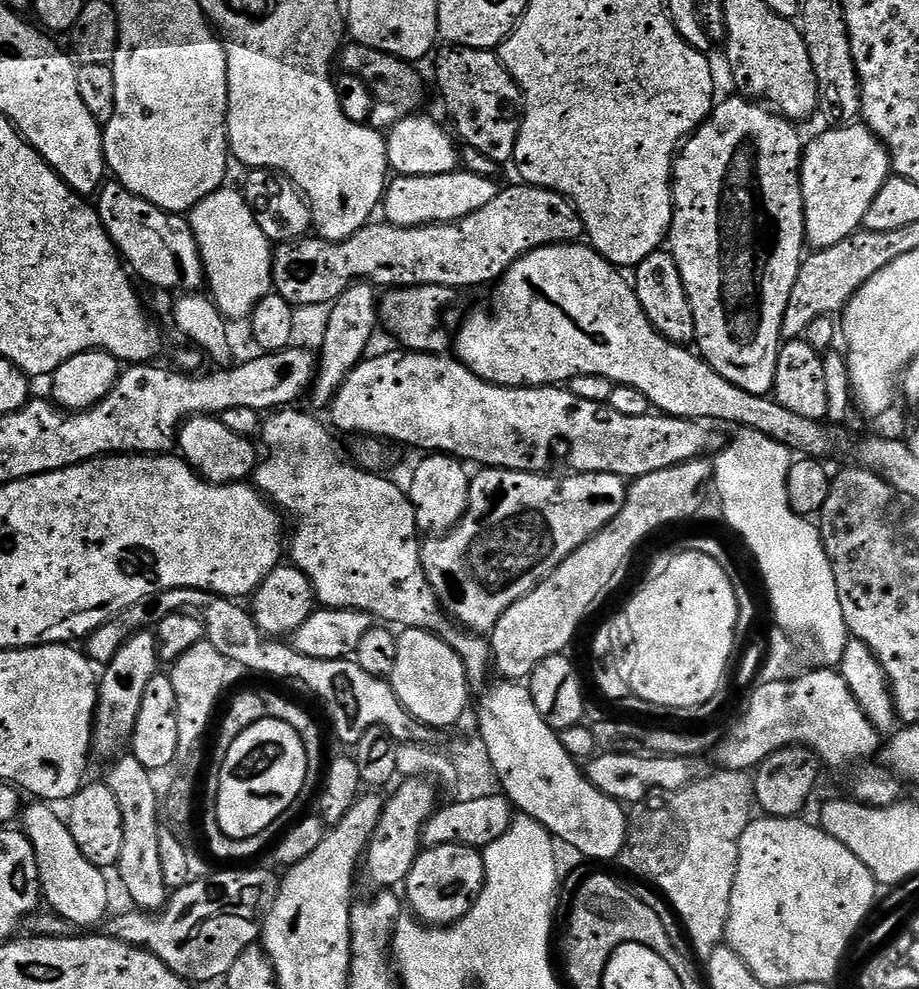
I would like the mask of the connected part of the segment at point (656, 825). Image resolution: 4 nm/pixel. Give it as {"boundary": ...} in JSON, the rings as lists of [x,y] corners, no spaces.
{"boundary":[[[719,771],[705,780],[697,778],[687,788],[671,793],[665,799],[668,801],[664,808],[633,807],[628,818],[628,843],[618,857],[618,864],[626,871],[649,880],[658,891],[664,892],[673,910],[680,915],[693,950],[704,962],[725,943],[724,931],[728,925],[730,894],[734,890],[734,878],[738,870],[740,839],[748,821],[754,816],[754,784],[749,773]]]}

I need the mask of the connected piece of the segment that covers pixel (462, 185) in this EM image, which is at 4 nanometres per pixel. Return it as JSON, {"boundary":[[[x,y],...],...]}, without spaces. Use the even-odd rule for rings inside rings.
{"boundary":[[[457,170],[450,174],[437,176],[396,176],[389,183],[382,201],[382,216],[389,224],[396,224],[399,228],[420,228],[423,224],[450,224],[454,220],[461,220],[486,206],[486,202],[494,202],[498,184],[490,177],[480,177],[467,170]]]}

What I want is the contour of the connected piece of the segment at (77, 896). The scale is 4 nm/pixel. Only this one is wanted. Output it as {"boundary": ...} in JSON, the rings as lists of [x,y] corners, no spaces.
{"boundary":[[[32,802],[29,808],[27,805],[22,812],[22,831],[34,846],[40,890],[46,904],[52,907],[49,909],[69,925],[76,927],[77,924],[80,927],[77,929],[84,930],[87,924],[96,924],[109,915],[108,880],[104,877],[107,875],[78,850],[78,842],[74,842],[74,834],[70,834],[67,819],[52,808],[55,807],[48,802]]]}

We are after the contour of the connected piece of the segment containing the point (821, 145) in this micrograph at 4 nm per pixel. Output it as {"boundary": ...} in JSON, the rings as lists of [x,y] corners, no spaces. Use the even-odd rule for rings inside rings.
{"boundary":[[[857,122],[847,126],[832,126],[829,132],[821,134],[817,140],[808,140],[804,156],[800,159],[800,185],[804,199],[804,239],[813,249],[829,248],[842,242],[848,236],[861,231],[866,210],[874,198],[878,198],[878,190],[882,190],[892,172],[892,160],[884,144],[863,123]]]}

